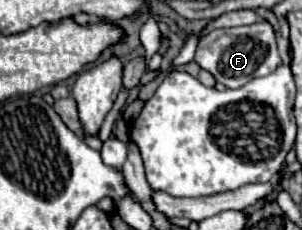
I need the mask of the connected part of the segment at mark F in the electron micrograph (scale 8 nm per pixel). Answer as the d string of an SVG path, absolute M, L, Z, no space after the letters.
M257 21L257 23L245 25L245 27L215 29L209 35L199 39L195 61L225 87L229 87L229 89L243 87L251 79L271 73L281 63L281 57L277 51L275 29L271 27L269 21Z

